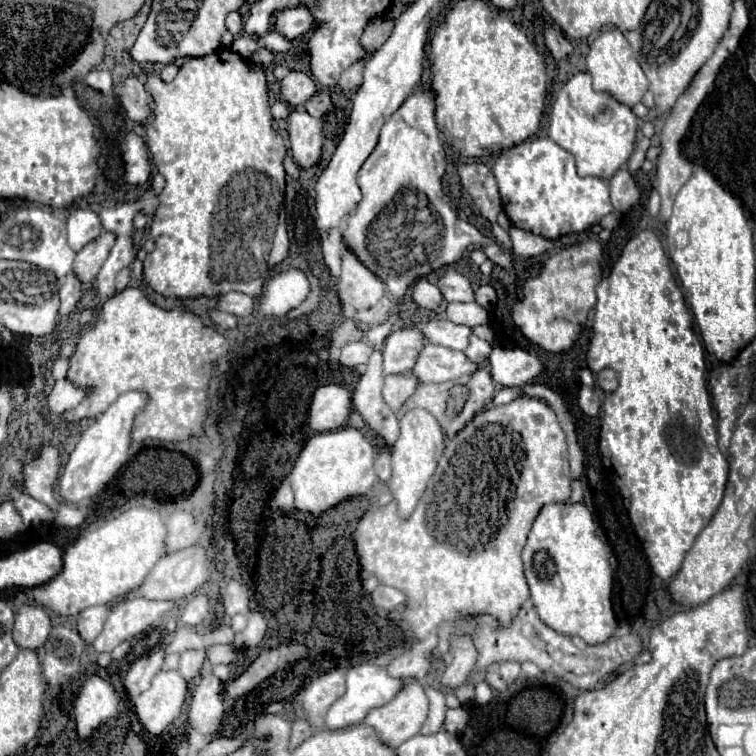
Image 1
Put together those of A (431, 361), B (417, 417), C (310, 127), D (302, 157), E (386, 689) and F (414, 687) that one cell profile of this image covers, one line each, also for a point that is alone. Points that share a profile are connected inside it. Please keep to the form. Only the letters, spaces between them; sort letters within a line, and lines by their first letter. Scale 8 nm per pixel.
A
B
C D
E
F

